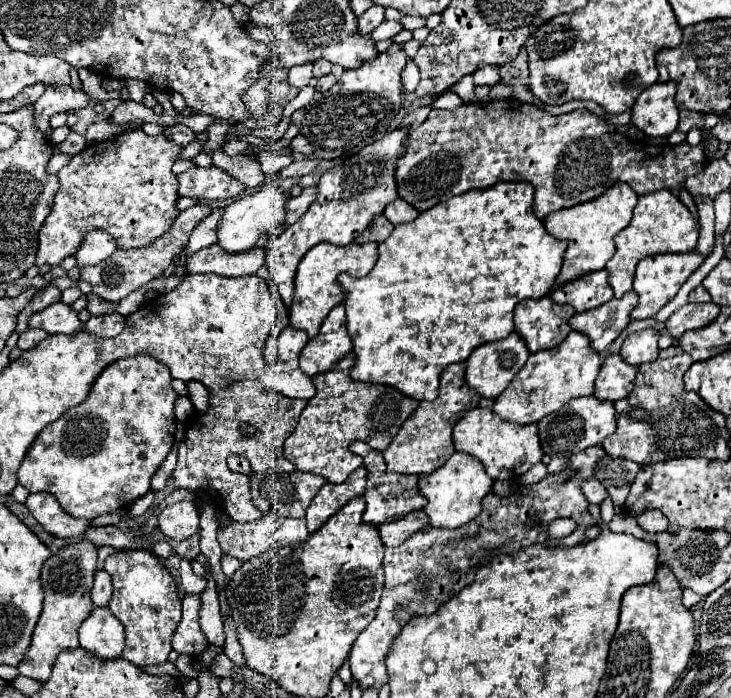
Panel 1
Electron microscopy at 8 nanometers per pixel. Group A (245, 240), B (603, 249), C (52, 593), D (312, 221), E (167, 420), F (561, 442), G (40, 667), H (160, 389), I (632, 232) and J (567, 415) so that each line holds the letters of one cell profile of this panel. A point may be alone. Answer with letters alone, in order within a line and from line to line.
A
B
C G
D
E H
F J
I

